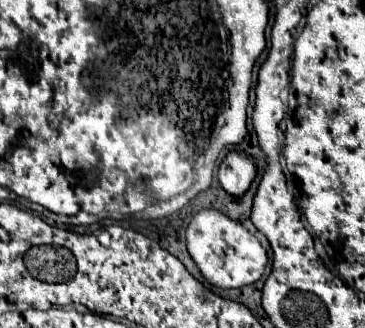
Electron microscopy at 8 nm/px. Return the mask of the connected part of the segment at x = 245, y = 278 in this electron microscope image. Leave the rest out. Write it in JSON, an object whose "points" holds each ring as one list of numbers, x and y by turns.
{"points":[[200,210,192,216,186,228,186,244,192,260,204,274,204,278,220,288,240,288,256,282,268,262,268,254,260,240,250,234,240,222,228,218,220,210]]}

